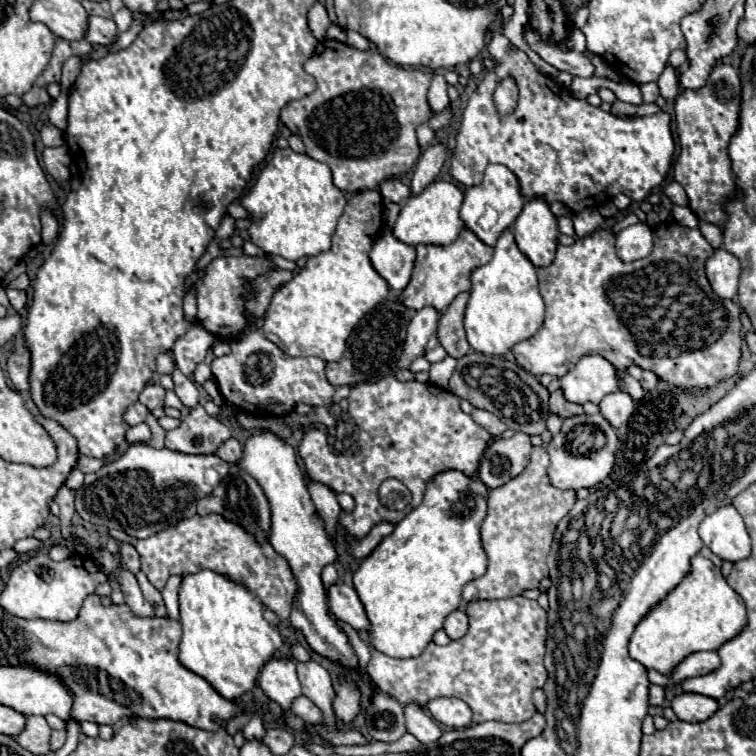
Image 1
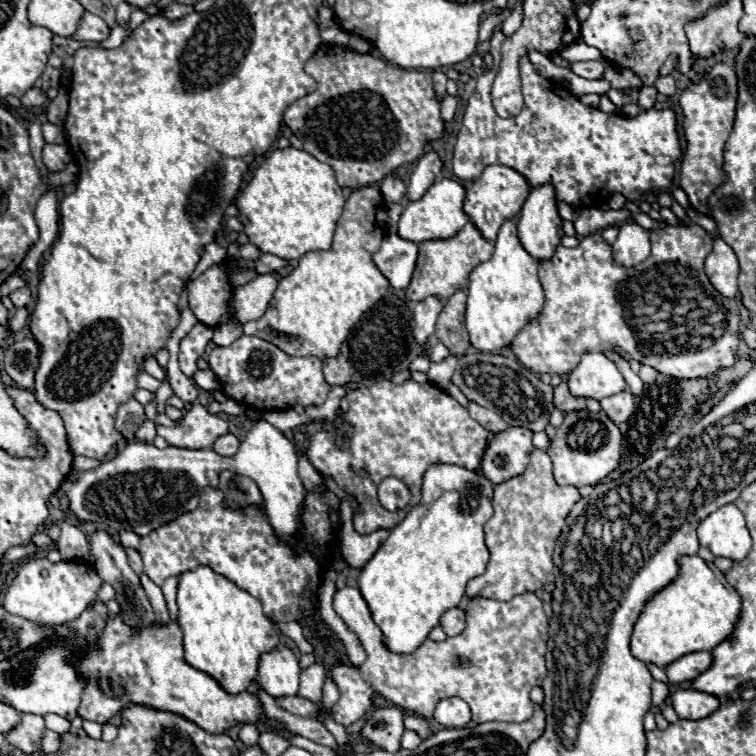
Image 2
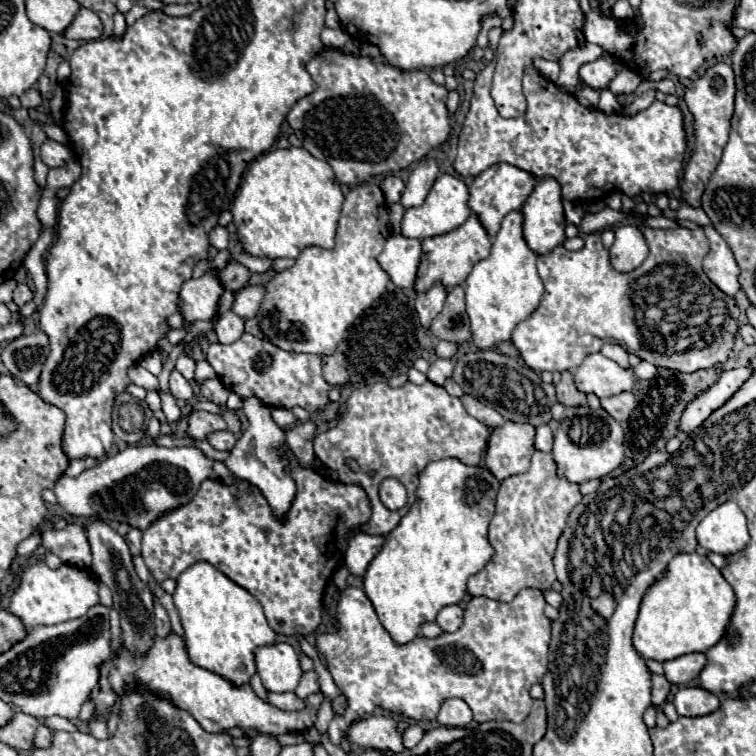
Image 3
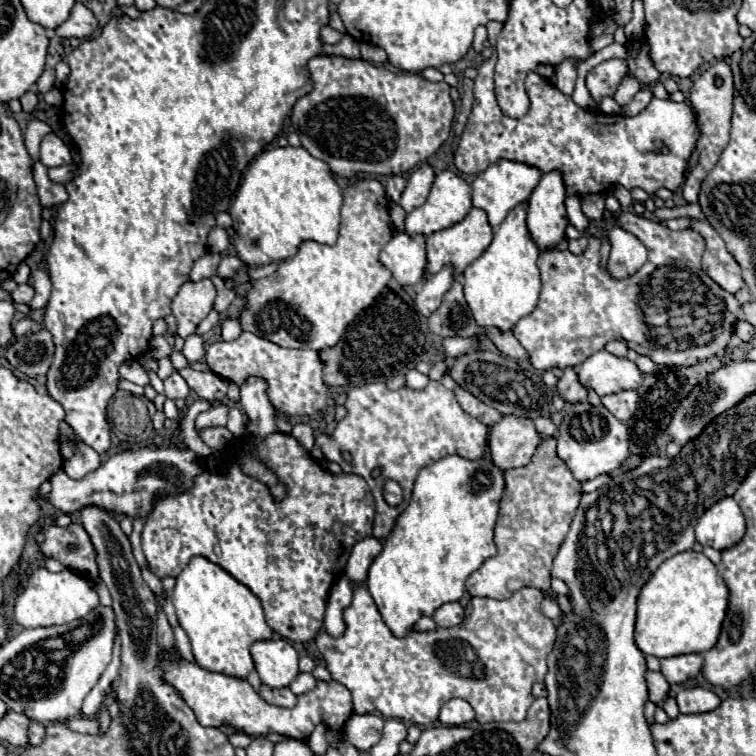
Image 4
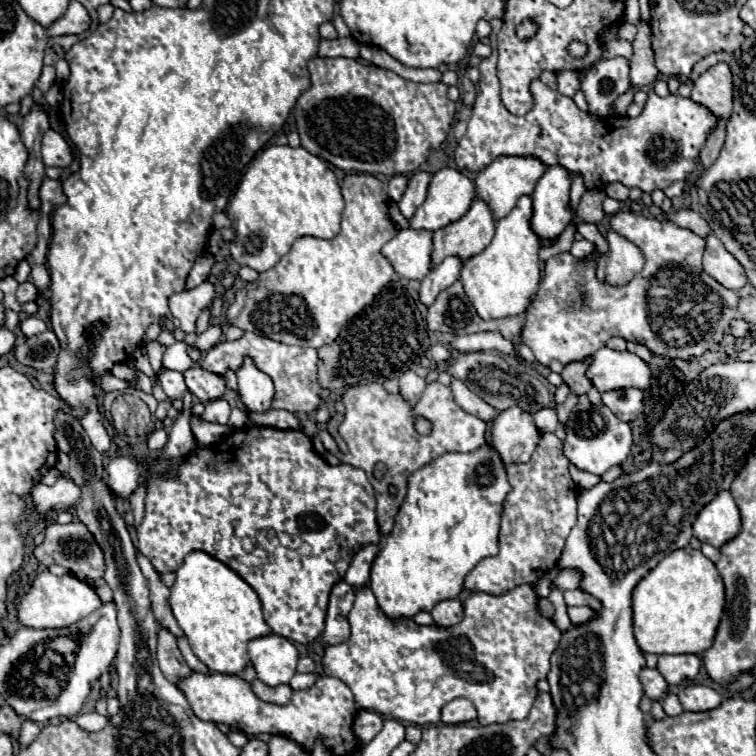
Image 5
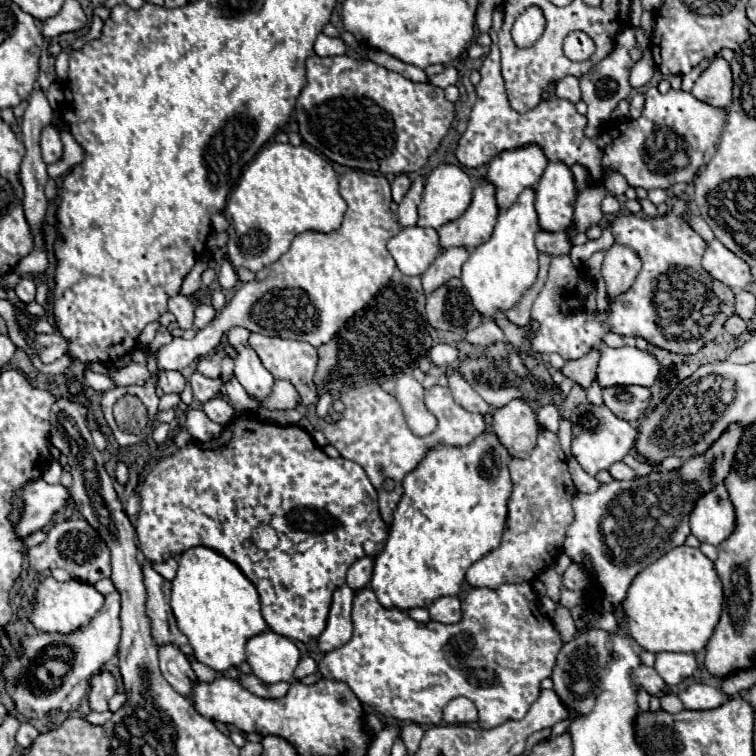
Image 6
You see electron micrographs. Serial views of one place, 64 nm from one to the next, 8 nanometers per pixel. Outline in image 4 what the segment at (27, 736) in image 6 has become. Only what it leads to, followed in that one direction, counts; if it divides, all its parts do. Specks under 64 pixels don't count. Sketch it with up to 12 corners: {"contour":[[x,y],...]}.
{"contour":[[40,722],[30,724],[30,744],[42,744],[44,726]]}

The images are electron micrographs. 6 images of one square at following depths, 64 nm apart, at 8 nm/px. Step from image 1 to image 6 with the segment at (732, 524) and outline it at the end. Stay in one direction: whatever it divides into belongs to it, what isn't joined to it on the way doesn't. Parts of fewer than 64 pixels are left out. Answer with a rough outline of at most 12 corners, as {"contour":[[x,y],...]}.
{"contour":[[726,486],[696,502],[690,530],[700,542],[722,544],[736,528]]}

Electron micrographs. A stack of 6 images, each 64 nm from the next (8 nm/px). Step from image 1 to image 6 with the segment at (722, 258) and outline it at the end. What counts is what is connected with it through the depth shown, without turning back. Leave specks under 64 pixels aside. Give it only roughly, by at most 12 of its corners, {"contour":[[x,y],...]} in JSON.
{"contour":[[720,240],[704,252],[702,268],[734,292],[750,268]]}

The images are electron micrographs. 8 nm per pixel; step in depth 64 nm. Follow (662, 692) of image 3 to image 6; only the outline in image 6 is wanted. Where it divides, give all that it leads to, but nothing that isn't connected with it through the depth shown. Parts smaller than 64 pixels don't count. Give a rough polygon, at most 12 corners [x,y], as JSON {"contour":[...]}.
{"contour":[[638,666],[634,682],[650,696],[666,690],[664,680],[654,668]]}

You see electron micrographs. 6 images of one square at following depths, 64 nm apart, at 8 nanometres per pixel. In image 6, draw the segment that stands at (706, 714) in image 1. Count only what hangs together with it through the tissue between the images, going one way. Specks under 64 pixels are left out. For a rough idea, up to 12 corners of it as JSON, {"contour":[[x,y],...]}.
{"contour":[[690,684],[678,696],[686,710],[718,708],[720,690]]}

